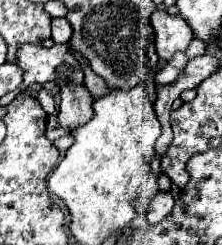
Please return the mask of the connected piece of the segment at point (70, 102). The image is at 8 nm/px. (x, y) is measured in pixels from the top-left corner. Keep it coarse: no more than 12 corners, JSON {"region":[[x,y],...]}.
{"region":[[83,85],[61,87],[57,123],[65,131],[93,117],[93,99]]}

